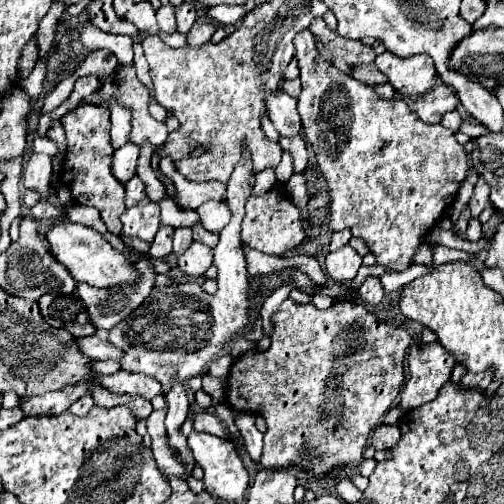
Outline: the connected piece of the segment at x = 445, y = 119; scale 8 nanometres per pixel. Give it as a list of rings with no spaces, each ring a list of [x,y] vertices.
[[[452,110],[452,112],[446,112],[446,116],[442,116],[440,122],[442,122],[442,126],[458,132],[458,128],[460,128],[460,124],[462,124],[462,116],[460,116],[456,110]]]

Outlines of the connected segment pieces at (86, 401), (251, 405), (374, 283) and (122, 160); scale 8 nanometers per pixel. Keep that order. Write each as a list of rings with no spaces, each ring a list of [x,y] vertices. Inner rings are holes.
[[[86,394],[86,396],[82,396],[78,402],[74,402],[74,406],[70,408],[70,412],[76,414],[76,416],[84,416],[84,414],[90,412],[92,406],[94,406],[94,400],[92,400],[90,394]]]
[[[288,298],[272,316],[272,324],[270,348],[264,352],[252,348],[238,356],[226,380],[228,402],[232,408],[266,418],[268,430],[264,434],[260,466],[272,470],[288,470],[294,466],[306,468],[310,476],[316,474],[318,478],[324,478],[334,466],[360,466],[370,432],[392,408],[404,384],[404,354],[412,344],[410,334],[380,322],[366,306],[348,300],[340,300],[328,310],[318,310],[312,304],[296,304]],[[304,446],[312,446],[312,454],[316,456],[312,466],[300,454]]]
[[[368,276],[368,278],[364,280],[364,284],[358,288],[360,298],[362,298],[364,302],[368,302],[368,304],[374,304],[374,306],[382,302],[382,292],[384,292],[384,288],[382,288],[378,276]]]
[[[124,144],[122,148],[118,148],[112,156],[112,172],[116,176],[116,180],[120,180],[122,184],[126,184],[126,180],[130,180],[136,174],[136,162],[138,162],[138,152],[140,148],[134,144]]]

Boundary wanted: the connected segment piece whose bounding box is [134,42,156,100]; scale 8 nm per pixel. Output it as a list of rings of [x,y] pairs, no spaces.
[[[134,42],[134,68],[136,68],[136,74],[138,74],[140,82],[142,82],[144,86],[148,86],[152,100],[156,100],[156,96],[154,96],[154,88],[152,88],[152,80],[150,80],[150,74],[148,74],[148,64],[146,64],[144,52],[142,52],[142,48],[140,48],[138,42]]]

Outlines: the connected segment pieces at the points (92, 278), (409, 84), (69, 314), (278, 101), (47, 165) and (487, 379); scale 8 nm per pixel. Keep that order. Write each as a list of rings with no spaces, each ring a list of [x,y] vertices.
[[[70,220],[54,222],[46,232],[46,240],[50,242],[50,250],[56,256],[56,260],[68,268],[68,272],[72,274],[76,282],[86,282],[96,288],[110,288],[110,286],[126,284],[126,282],[130,284],[140,282],[140,276],[128,264],[128,260],[118,250],[114,250],[100,232],[84,224],[76,224]]]
[[[382,52],[376,56],[376,68],[388,76],[394,90],[406,96],[426,94],[436,84],[436,68],[430,56],[400,58],[392,52]]]
[[[46,294],[38,300],[42,318],[52,326],[52,328],[62,328],[70,332],[76,338],[82,336],[92,336],[96,328],[88,320],[86,308],[78,294],[62,296],[62,294]]]
[[[284,90],[266,92],[266,108],[280,138],[292,138],[302,132],[302,122],[296,110],[296,98],[288,96]]]
[[[30,128],[26,130],[26,142],[28,142],[28,162],[24,166],[24,186],[36,188],[42,194],[42,202],[48,200],[48,188],[50,188],[50,176],[52,176],[52,156],[38,154],[32,150],[32,136]]]
[[[466,372],[466,376],[462,378],[462,386],[486,390],[488,384],[492,382],[492,378],[494,378],[494,372],[480,372],[480,374],[470,374],[470,372]]]

